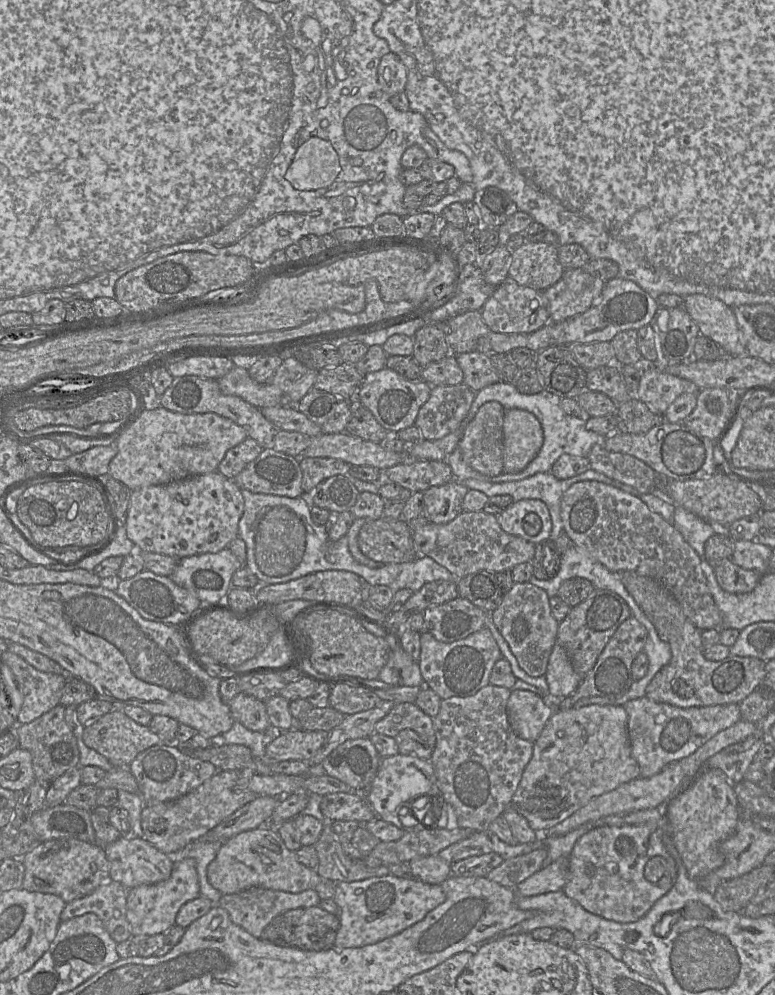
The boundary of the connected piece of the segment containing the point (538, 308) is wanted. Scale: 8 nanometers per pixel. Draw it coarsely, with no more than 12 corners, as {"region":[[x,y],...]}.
{"region":[[506,280],[481,309],[491,332],[550,321],[543,291]]}

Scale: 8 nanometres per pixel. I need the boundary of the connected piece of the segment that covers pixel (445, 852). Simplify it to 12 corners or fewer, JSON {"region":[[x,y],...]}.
{"region":[[490,833],[471,835],[439,852],[453,864],[493,851]]}

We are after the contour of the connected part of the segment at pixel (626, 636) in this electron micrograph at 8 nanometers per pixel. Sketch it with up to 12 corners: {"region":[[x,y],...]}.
{"region":[[622,622],[560,710],[582,698],[623,696],[647,630]]}

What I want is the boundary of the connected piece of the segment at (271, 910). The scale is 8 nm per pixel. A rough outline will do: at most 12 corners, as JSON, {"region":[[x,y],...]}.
{"region":[[253,887],[218,905],[260,938],[278,915],[319,906],[314,889],[299,893]]}

